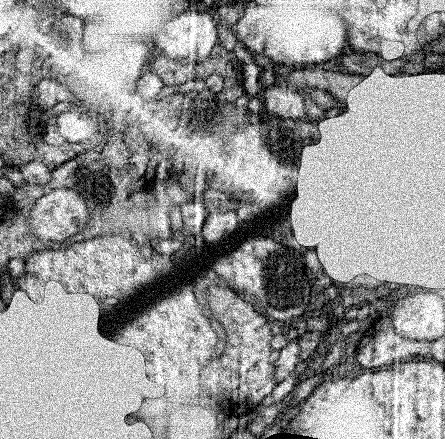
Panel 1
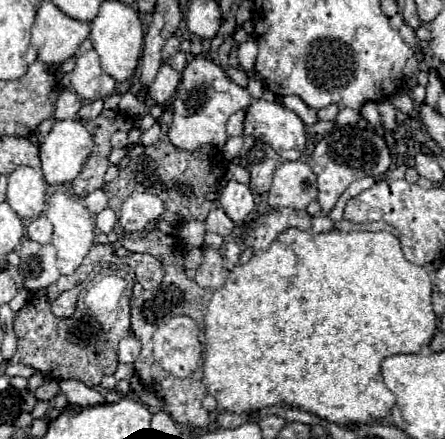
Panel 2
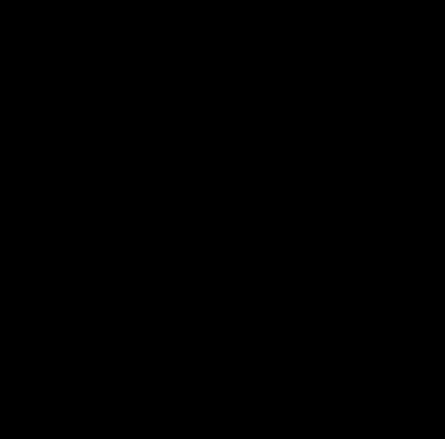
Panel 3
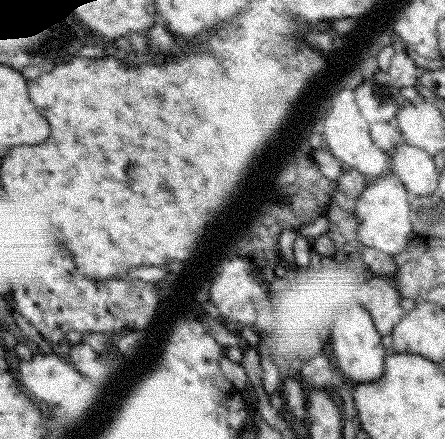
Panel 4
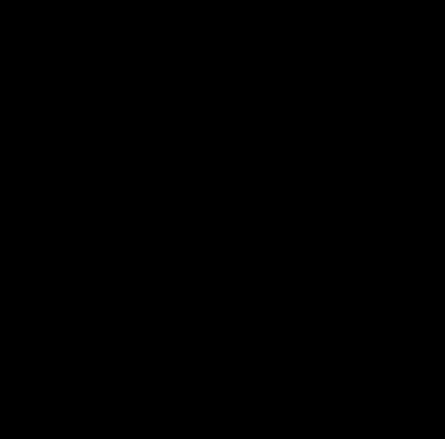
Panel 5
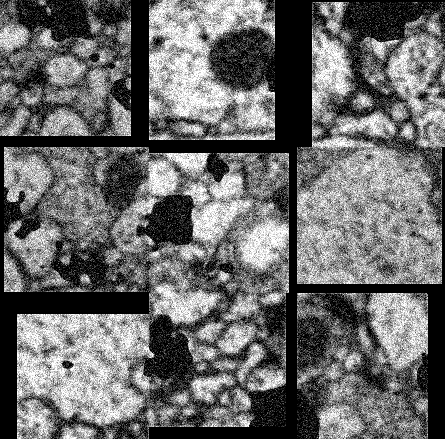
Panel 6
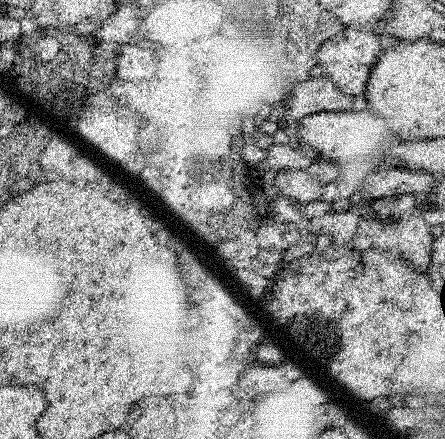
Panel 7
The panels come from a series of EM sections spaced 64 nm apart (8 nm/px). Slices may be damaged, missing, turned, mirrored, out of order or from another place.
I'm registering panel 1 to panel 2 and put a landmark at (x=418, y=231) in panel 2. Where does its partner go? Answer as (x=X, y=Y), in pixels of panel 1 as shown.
(x=230, y=370)

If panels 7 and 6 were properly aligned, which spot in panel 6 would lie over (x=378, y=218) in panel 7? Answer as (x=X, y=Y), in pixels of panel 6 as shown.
(x=171, y=390)

